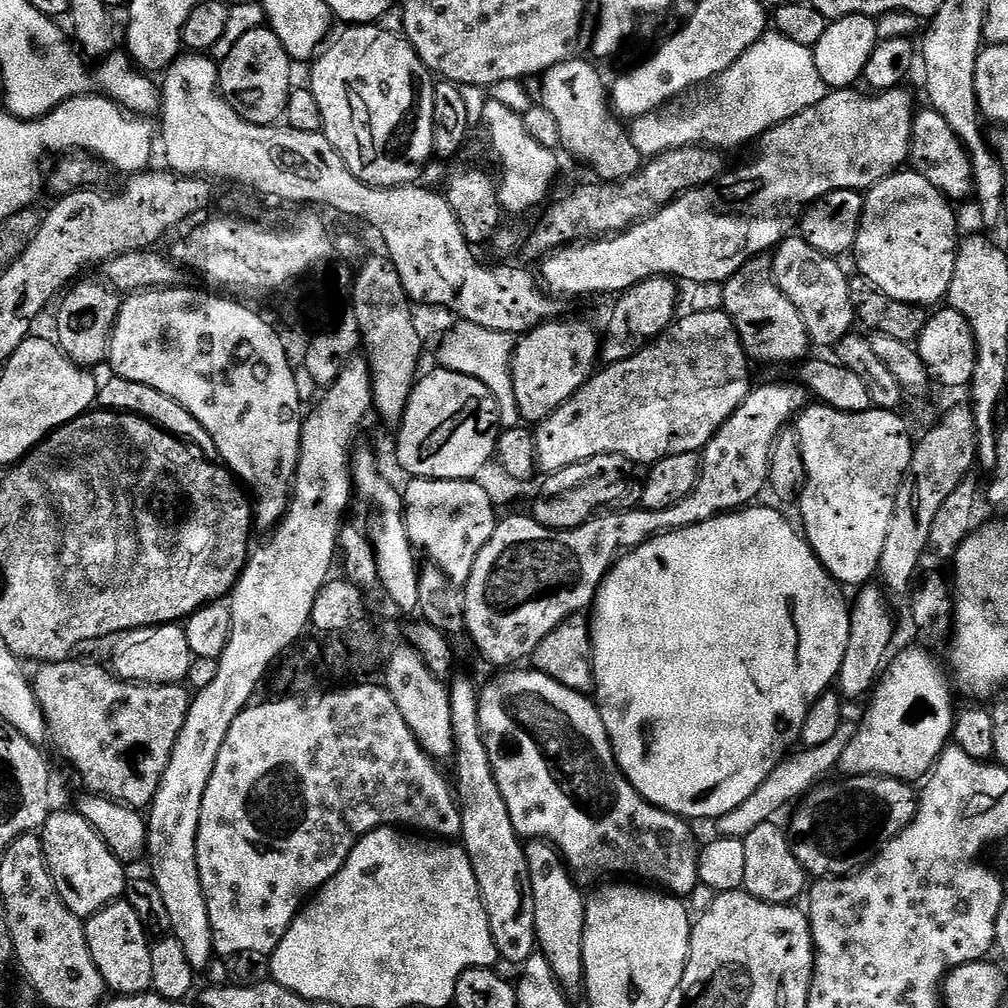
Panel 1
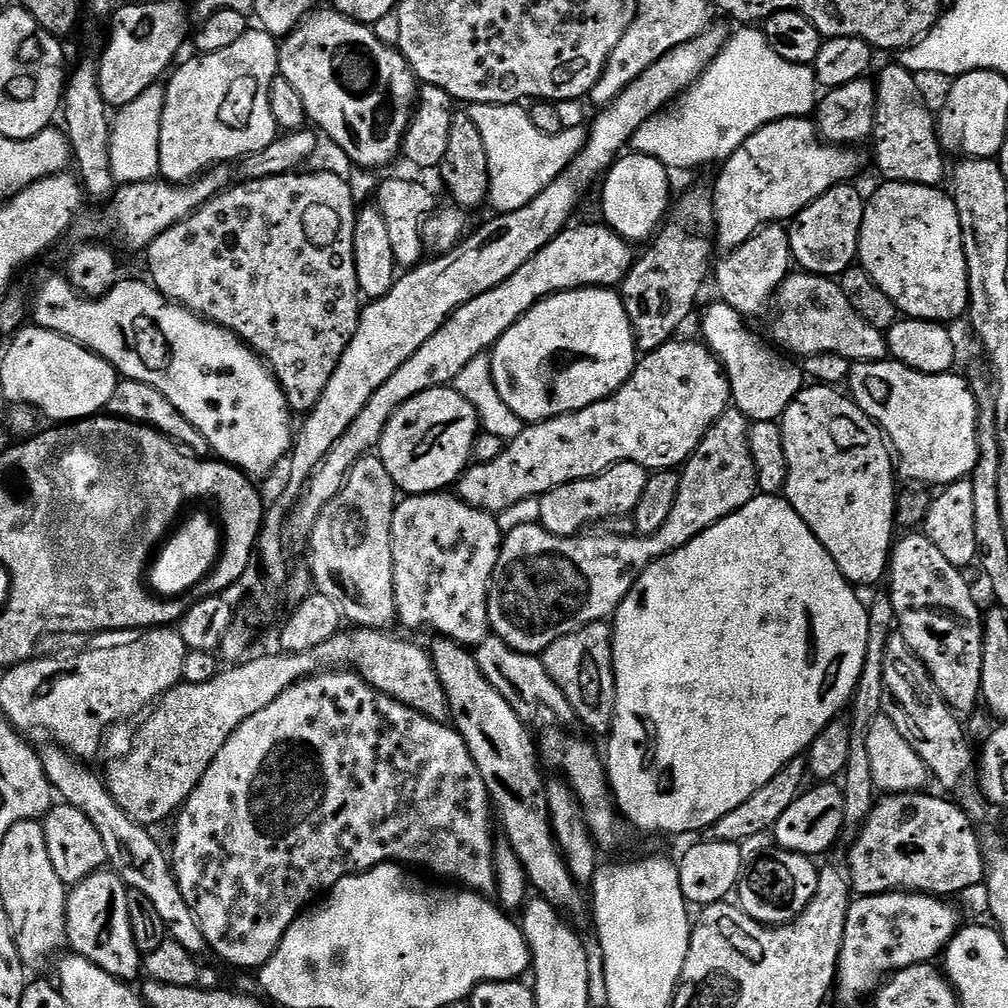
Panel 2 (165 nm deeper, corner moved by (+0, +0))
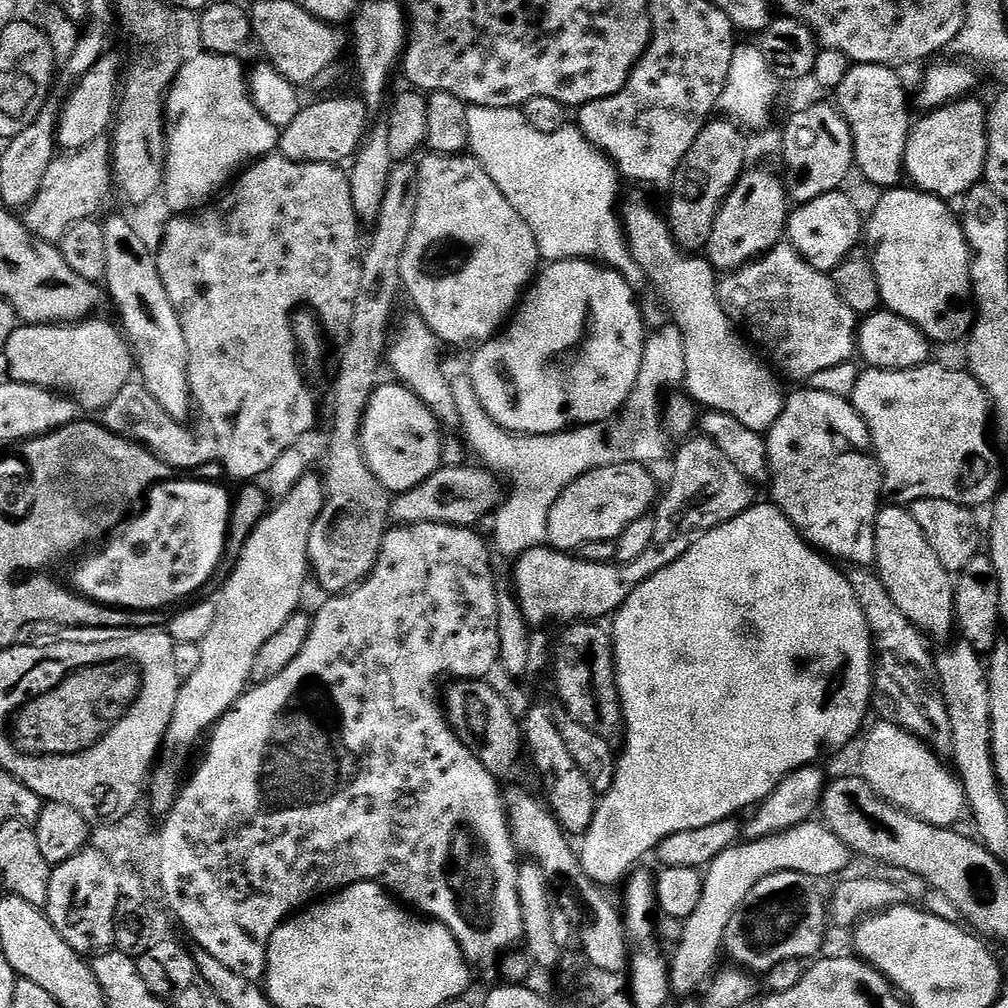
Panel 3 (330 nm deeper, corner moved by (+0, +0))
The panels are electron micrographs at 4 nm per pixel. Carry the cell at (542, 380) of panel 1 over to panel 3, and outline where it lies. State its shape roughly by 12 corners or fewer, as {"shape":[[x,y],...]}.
{"shape":[[591,260],[535,277],[475,349],[482,406],[552,436],[617,415],[646,339]]}

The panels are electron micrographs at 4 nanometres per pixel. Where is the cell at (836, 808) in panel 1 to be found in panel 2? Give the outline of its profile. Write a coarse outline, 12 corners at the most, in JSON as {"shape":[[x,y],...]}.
{"shape":[[884,794],[848,852],[856,896],[956,898],[985,883],[977,825]]}

